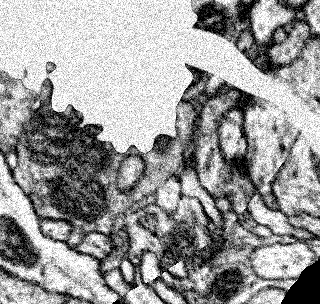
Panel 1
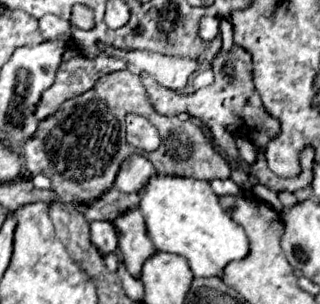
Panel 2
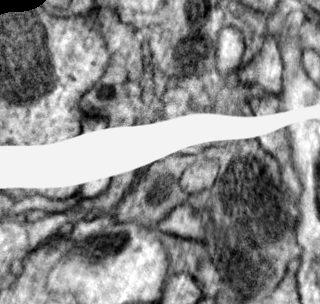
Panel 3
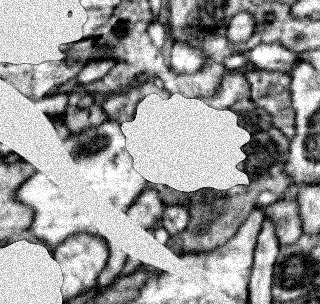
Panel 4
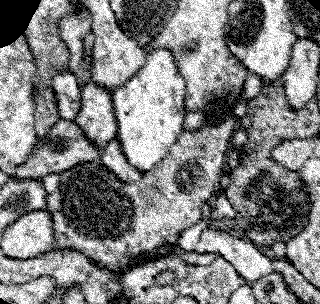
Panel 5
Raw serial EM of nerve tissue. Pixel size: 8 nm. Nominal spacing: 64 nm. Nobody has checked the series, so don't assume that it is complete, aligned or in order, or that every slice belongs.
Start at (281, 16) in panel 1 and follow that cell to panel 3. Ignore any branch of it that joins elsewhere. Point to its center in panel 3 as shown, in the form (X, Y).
(45, 229)

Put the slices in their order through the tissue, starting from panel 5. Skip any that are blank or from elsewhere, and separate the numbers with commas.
5, 2, 4, 3, 1

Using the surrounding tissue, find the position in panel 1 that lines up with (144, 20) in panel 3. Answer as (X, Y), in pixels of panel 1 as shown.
(270, 246)

